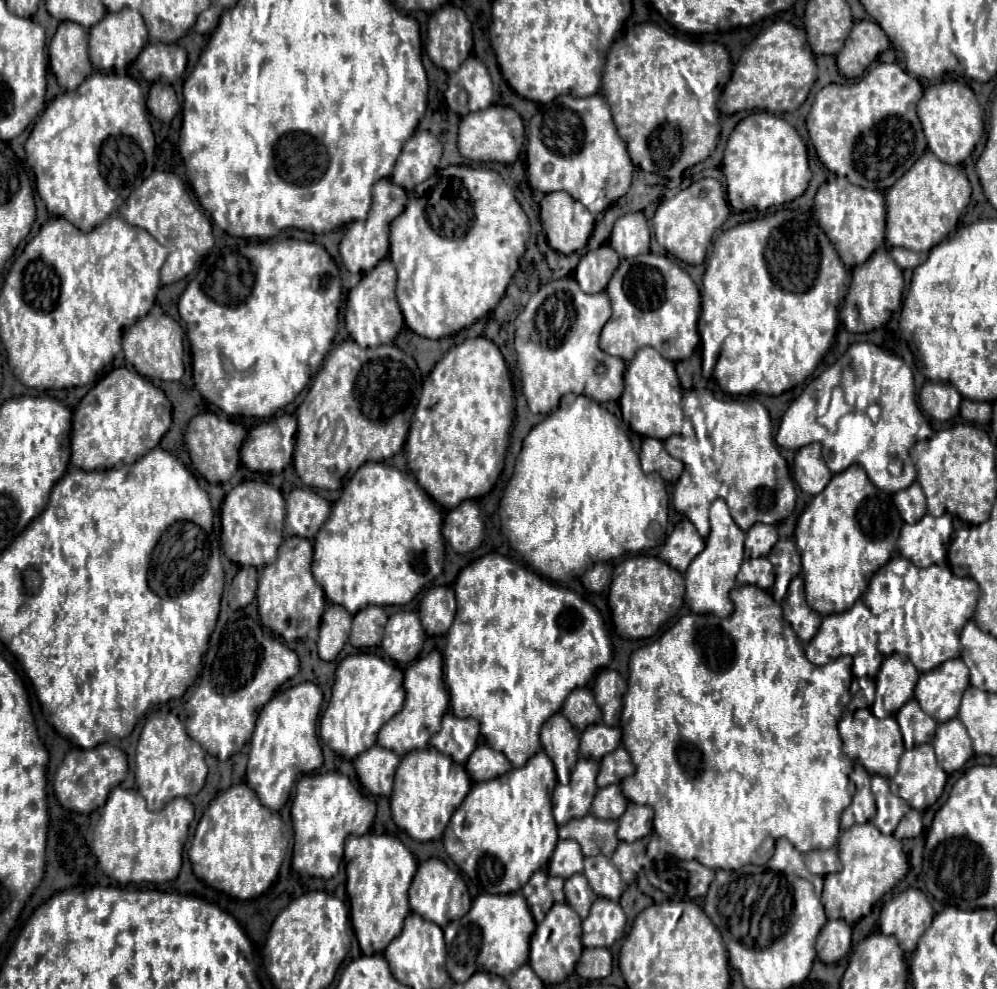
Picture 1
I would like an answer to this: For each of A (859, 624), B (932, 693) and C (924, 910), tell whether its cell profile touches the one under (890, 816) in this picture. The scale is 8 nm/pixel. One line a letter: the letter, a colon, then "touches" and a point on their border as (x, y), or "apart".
A: apart
B: apart
C: apart

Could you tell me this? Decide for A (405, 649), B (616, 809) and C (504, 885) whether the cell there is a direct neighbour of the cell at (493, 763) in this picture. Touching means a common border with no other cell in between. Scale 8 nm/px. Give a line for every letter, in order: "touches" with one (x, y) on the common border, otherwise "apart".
A: apart
B: apart
C: touches (492, 778)

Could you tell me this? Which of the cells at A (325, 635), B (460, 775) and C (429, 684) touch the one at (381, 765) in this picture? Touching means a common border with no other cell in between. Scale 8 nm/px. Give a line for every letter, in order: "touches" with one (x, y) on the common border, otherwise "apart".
A: apart
B: touches (394, 776)
C: touches (388, 749)

